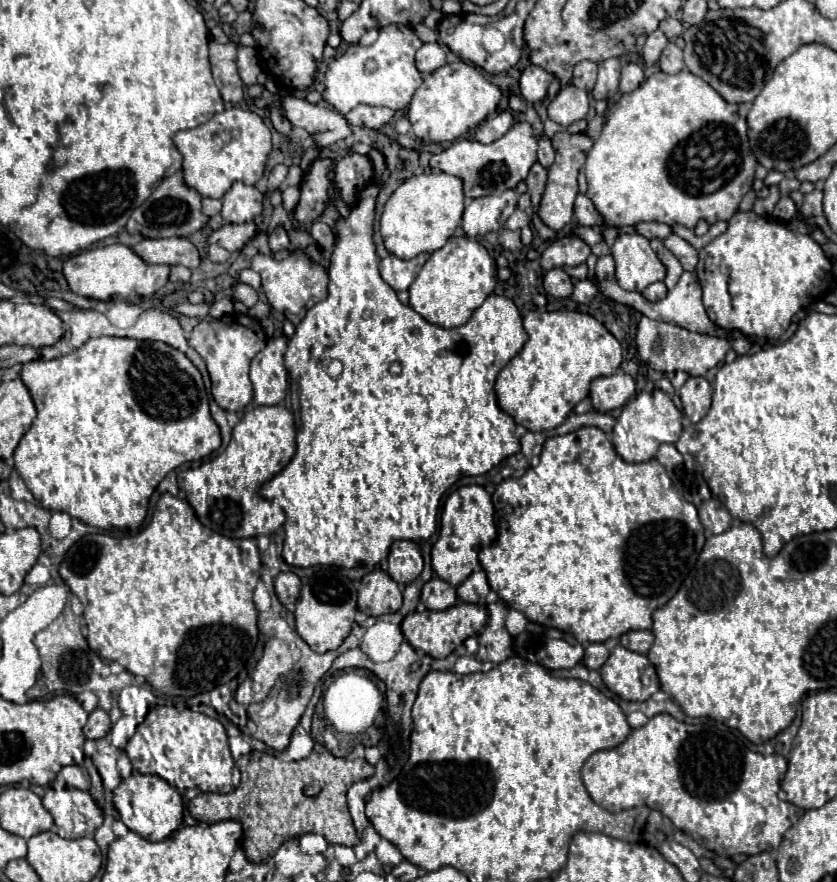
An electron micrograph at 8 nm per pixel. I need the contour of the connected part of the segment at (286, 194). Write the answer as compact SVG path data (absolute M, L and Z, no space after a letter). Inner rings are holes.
M299 186L287 187L284 192L282 192L282 198L284 198L284 208L286 211L290 212L295 209L300 198L300 188Z

